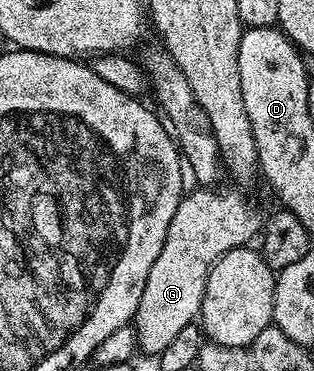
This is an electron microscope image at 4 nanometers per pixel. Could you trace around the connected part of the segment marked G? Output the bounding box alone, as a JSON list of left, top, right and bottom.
[135,186,263,353]

